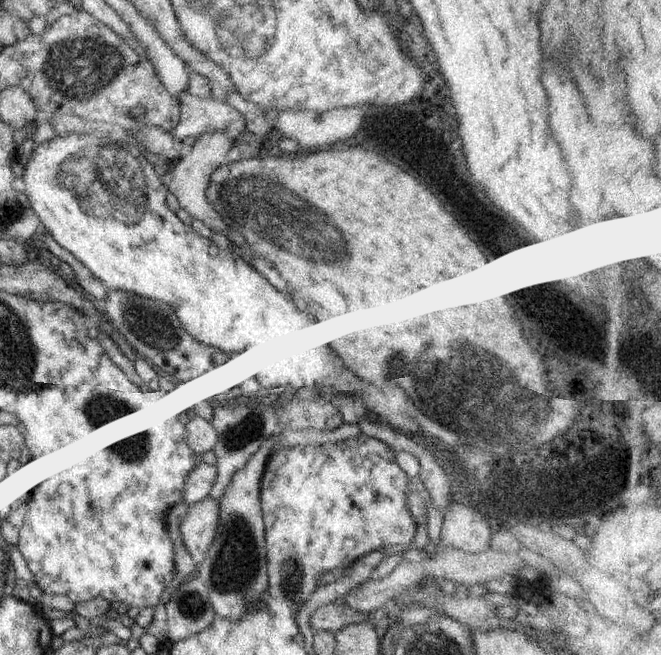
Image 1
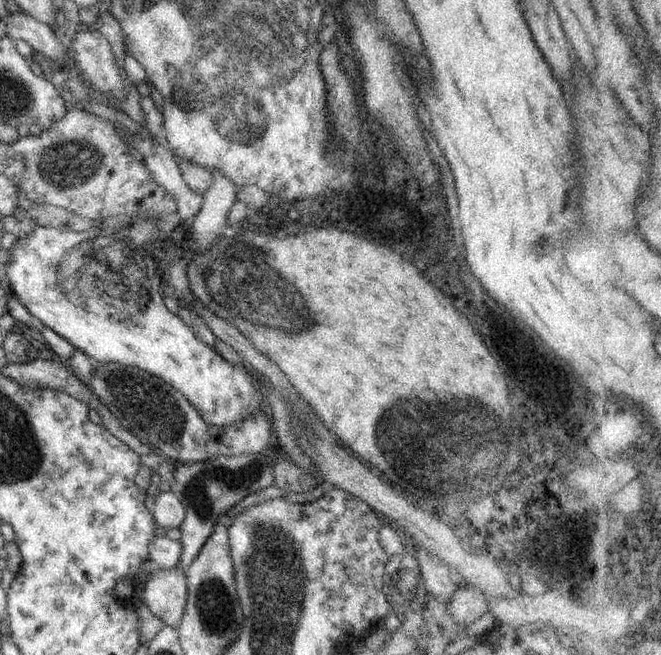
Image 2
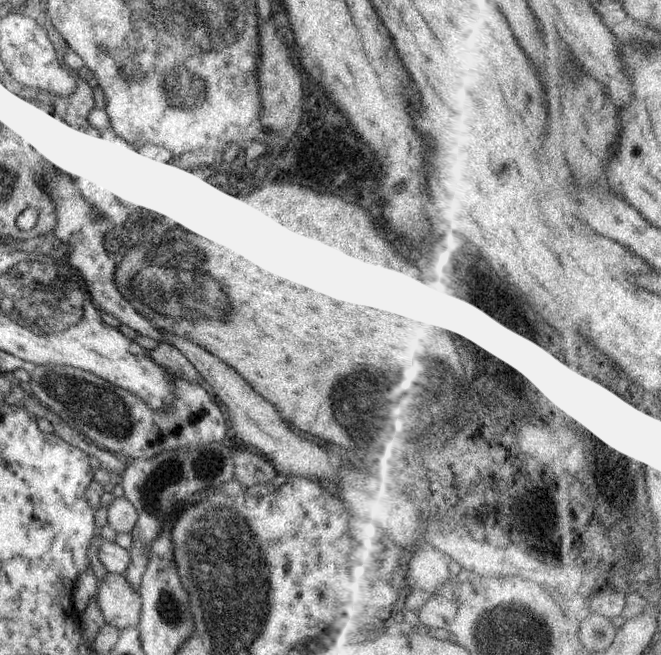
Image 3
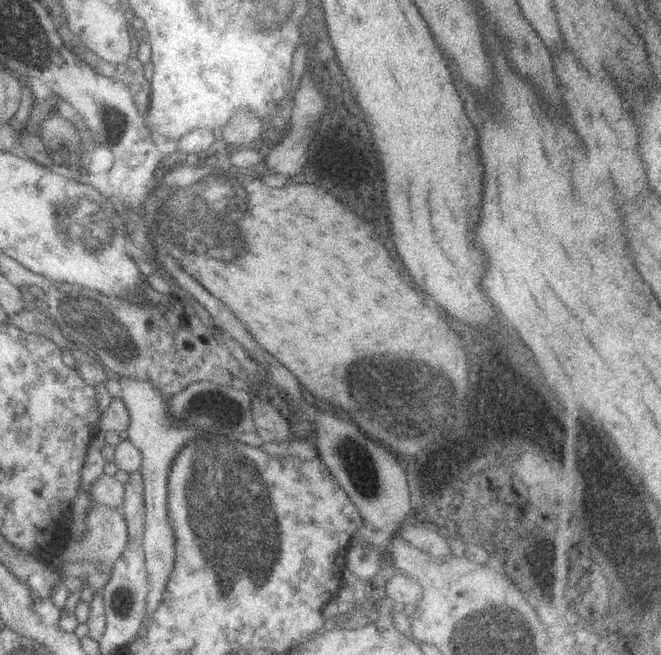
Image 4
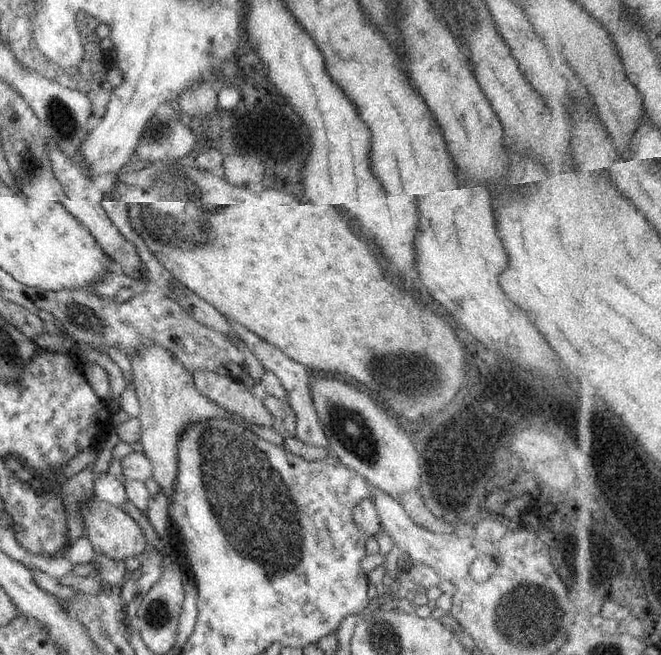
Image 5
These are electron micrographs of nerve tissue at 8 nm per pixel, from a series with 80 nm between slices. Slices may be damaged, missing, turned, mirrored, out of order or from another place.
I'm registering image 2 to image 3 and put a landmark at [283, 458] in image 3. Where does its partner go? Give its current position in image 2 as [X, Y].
[329, 470]

